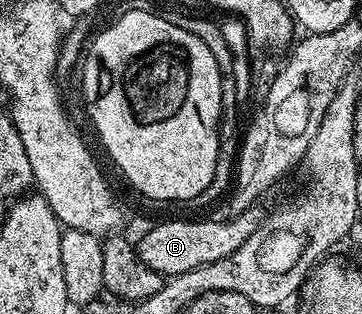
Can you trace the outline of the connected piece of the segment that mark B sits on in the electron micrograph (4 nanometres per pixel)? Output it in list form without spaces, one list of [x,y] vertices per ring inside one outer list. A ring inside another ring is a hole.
[[[249,209],[244,214],[224,217],[224,222],[190,222],[187,218],[175,218],[172,222],[155,222],[137,241],[139,258],[145,264],[149,264],[153,272],[164,276],[174,276],[181,272],[189,272],[189,268],[201,268],[201,264],[225,260],[225,256],[241,248],[241,244],[245,244],[245,240],[249,240],[249,236],[253,236],[253,232],[259,227],[261,218],[255,213],[254,209]]]

